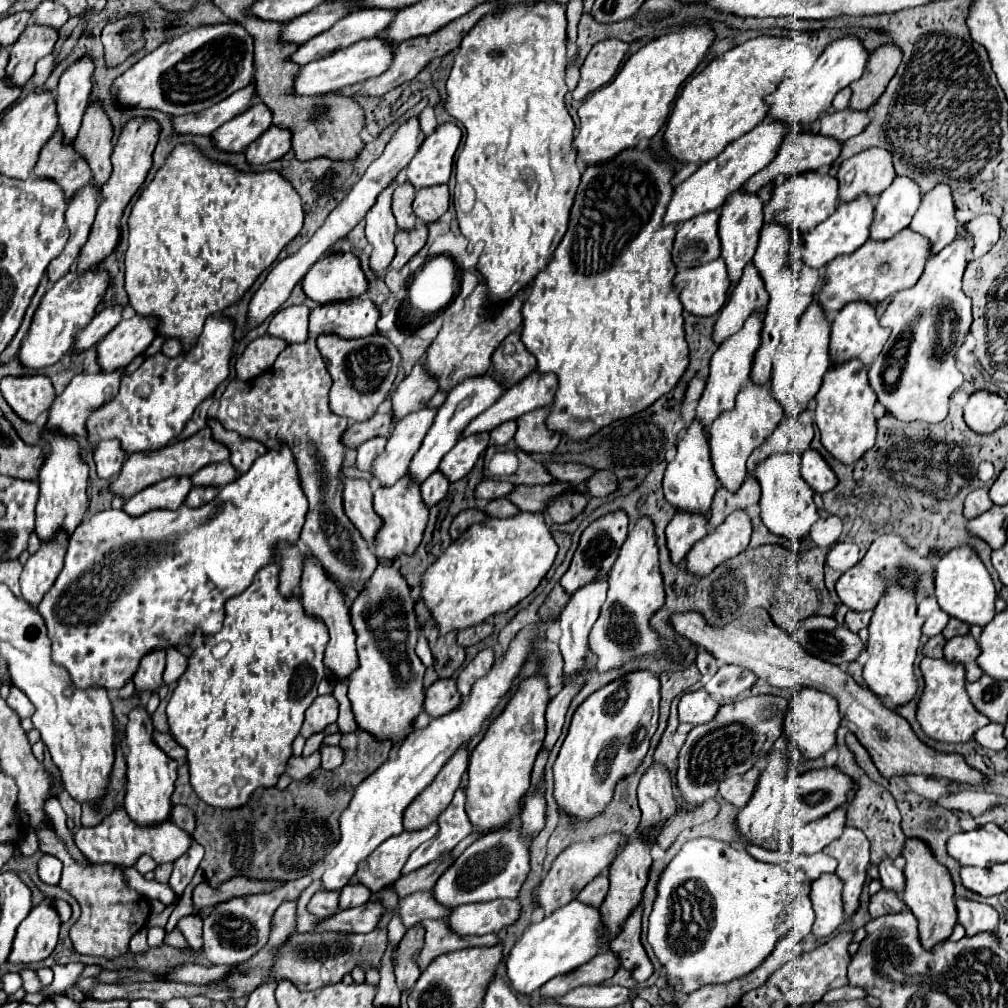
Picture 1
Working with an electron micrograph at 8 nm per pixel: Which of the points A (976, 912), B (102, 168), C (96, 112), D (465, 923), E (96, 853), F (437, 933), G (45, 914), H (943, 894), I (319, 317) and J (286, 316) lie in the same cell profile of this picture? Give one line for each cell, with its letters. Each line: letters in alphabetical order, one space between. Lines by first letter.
A
B C
D
E
F
G
H
I
J

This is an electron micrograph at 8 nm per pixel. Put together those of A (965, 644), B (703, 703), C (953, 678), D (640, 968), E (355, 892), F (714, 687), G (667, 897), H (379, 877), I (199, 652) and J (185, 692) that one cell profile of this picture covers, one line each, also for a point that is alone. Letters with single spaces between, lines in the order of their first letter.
A
B
C
D
E
F
G
H
I J

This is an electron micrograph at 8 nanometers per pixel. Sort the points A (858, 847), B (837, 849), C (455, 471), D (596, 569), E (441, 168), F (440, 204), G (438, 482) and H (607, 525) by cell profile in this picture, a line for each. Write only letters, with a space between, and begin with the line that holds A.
A B
C
D H
E
F
G

